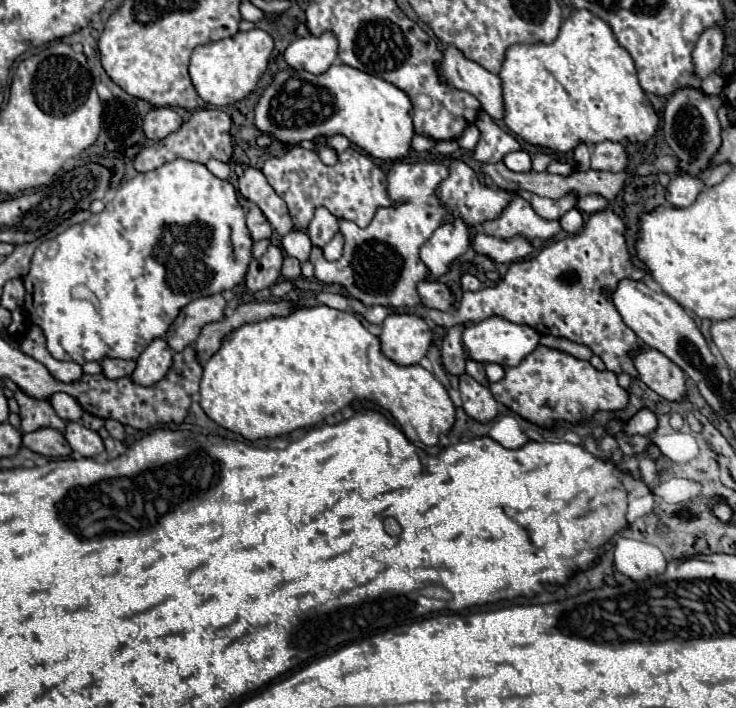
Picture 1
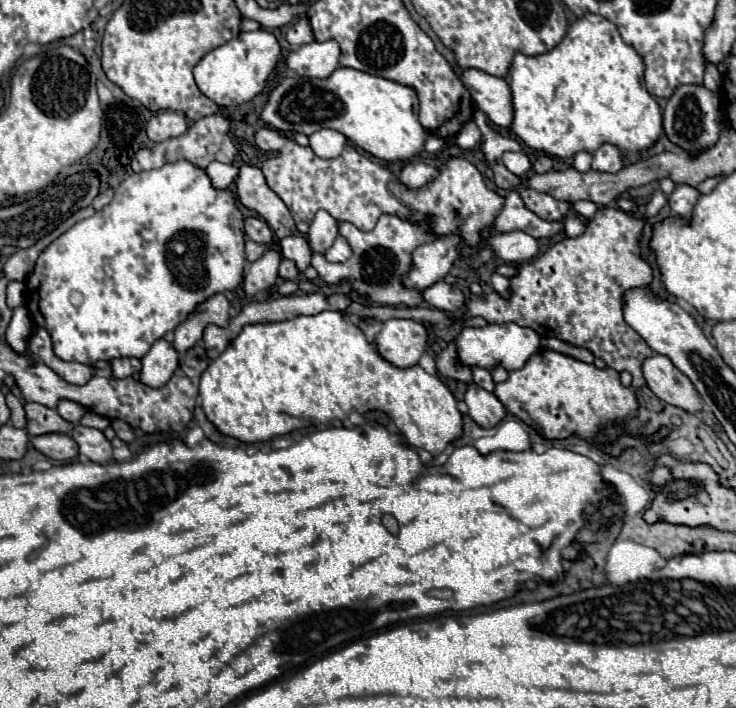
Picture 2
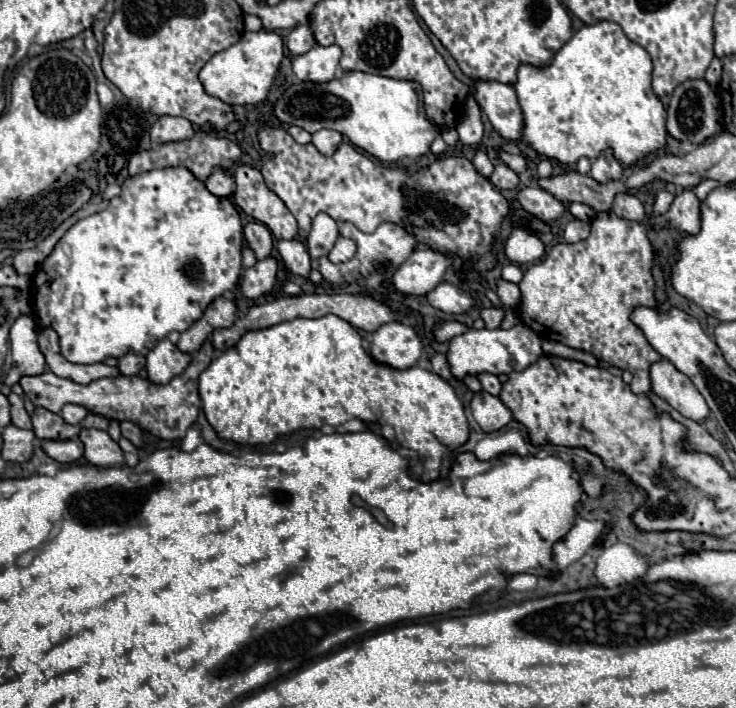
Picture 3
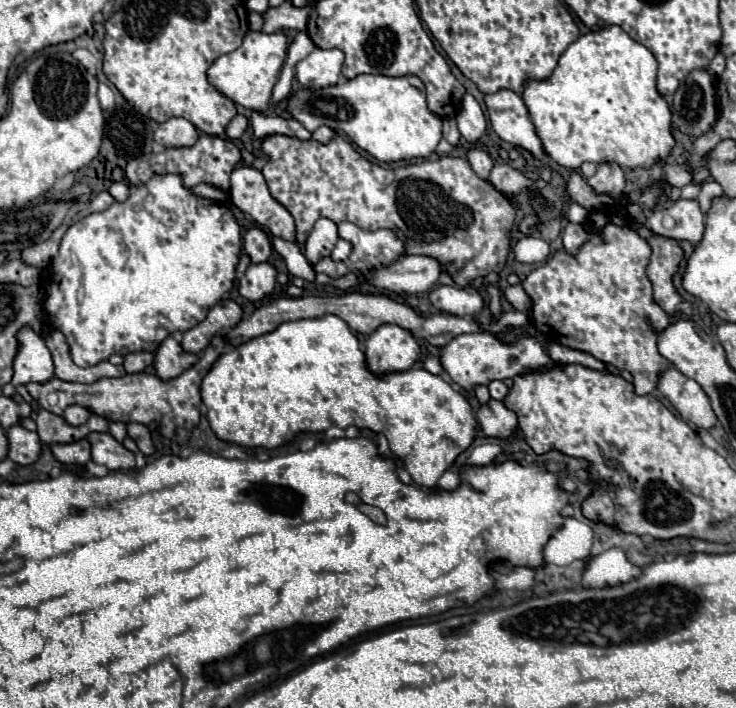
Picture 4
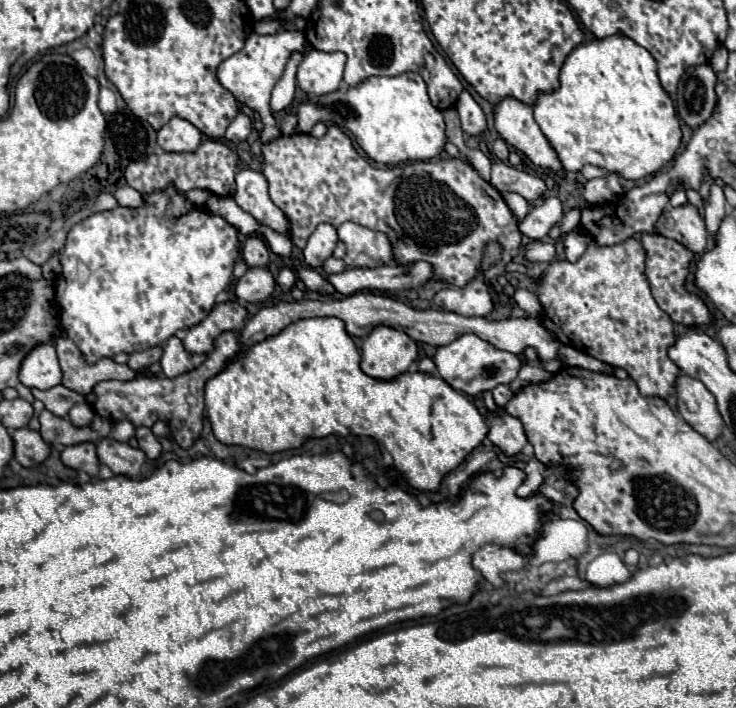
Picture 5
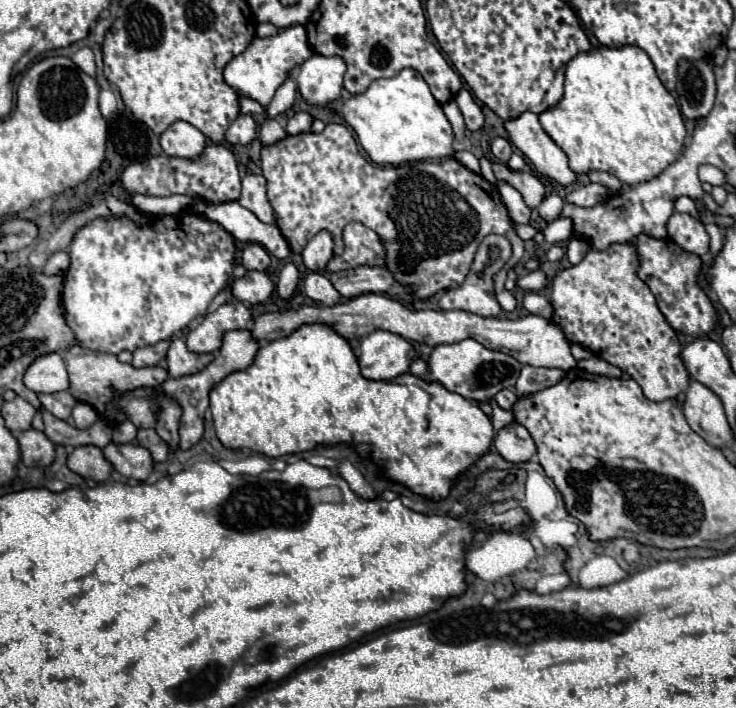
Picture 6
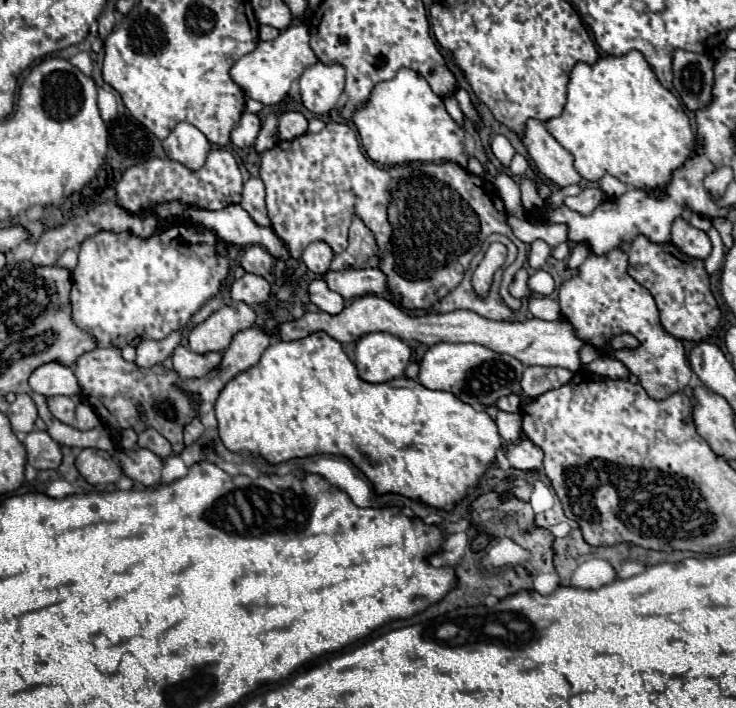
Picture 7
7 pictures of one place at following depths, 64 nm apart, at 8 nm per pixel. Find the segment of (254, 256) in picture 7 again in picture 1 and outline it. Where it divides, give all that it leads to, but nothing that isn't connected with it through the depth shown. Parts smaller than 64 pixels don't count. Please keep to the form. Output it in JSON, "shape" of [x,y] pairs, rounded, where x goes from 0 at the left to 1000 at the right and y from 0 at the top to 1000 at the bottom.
{"shape":[[[340,288],[337,302],[334,302],[334,316],[337,316],[337,325],[340,325],[345,339],[356,339],[356,336],[370,333],[370,319],[348,288]]]}

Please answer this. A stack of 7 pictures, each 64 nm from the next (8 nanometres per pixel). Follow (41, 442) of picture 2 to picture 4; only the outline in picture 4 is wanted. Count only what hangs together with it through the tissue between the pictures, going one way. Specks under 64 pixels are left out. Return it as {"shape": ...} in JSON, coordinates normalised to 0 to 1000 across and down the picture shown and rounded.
{"shape":[[[117,621],[95,627],[71,627],[68,636],[79,653],[92,658],[114,658],[122,653],[122,627]]]}

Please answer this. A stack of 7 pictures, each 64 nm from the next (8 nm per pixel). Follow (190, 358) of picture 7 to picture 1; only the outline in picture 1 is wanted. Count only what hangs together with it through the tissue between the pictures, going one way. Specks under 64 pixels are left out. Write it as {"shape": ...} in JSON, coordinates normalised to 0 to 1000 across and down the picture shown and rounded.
{"shape":[[[220,477],[207,480],[198,489],[198,494],[188,503],[185,523],[179,525],[177,534],[182,542],[207,545],[215,537],[220,537],[220,531],[226,531],[231,514],[234,514],[234,497],[228,494],[226,480],[220,480]]]}

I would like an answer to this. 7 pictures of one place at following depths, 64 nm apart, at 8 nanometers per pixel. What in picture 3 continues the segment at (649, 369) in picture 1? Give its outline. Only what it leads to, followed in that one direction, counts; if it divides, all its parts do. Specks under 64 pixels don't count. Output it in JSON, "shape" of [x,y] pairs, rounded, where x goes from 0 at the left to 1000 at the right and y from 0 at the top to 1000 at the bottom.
{"shape":[[[894,508],[883,517],[886,554],[918,576],[927,588],[954,596],[962,588],[962,571],[954,556],[943,548],[940,537],[921,525],[910,508]]]}

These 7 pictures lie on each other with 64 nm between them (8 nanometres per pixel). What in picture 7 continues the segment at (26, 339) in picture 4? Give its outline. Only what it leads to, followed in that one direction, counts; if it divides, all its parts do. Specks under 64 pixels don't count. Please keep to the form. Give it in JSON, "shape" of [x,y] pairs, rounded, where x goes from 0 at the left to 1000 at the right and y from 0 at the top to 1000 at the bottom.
{"shape":[[[68,511],[68,514],[57,514],[52,517],[38,537],[41,548],[52,556],[60,559],[106,559],[109,548],[106,548],[106,537],[101,531],[101,525],[79,511]]]}

